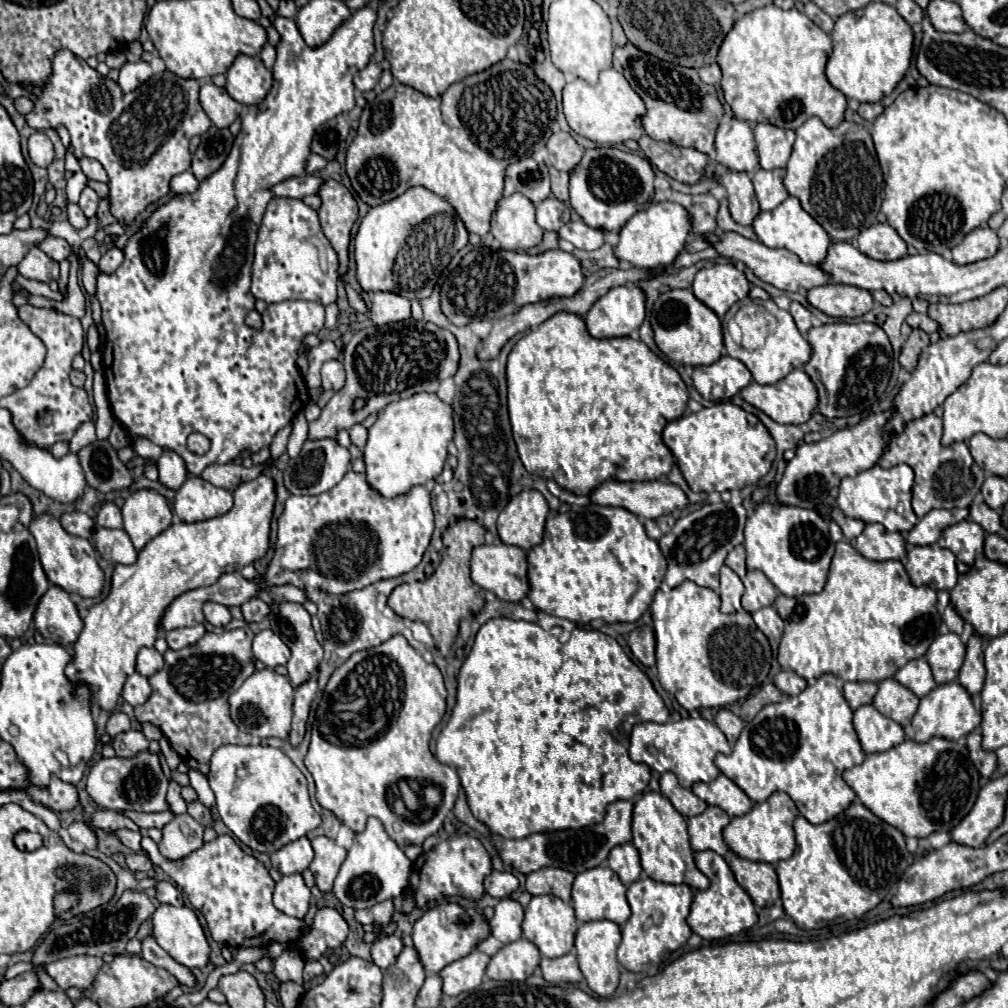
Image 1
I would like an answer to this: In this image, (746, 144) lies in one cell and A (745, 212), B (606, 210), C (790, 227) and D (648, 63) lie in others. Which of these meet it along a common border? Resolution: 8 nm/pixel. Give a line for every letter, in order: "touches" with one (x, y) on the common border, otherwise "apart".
A: touches (739, 171)
B: apart
C: apart
D: touches (714, 136)

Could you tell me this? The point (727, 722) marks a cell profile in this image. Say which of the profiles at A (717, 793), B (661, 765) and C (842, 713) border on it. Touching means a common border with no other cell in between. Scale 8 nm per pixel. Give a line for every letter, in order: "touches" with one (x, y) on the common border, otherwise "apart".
A: apart
B: touches (721, 732)
C: touches (739, 733)

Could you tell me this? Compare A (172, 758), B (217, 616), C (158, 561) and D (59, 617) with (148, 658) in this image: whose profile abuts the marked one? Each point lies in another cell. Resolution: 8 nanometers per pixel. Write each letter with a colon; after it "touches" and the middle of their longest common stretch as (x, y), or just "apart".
A: apart
B: apart
C: touches (137, 655)
D: apart

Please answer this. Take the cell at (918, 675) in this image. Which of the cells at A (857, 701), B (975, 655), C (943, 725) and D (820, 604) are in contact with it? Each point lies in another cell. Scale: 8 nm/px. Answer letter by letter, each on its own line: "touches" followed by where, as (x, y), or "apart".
A: apart
B: apart
C: touches (929, 691)
D: touches (906, 664)

